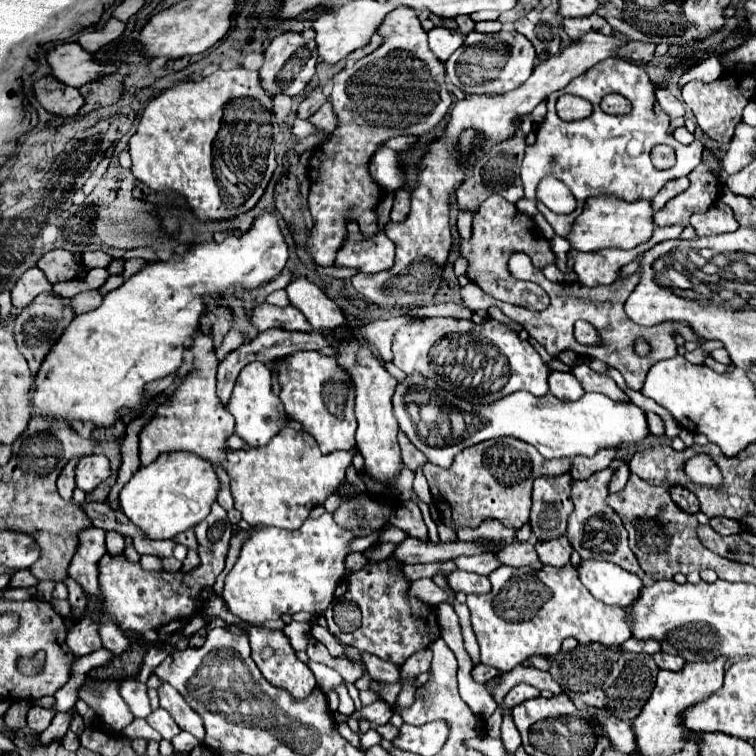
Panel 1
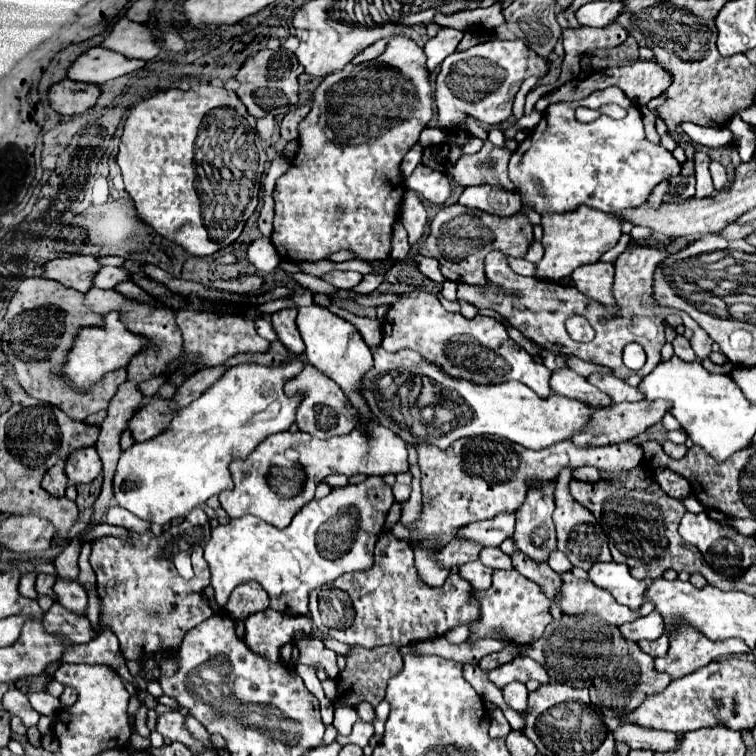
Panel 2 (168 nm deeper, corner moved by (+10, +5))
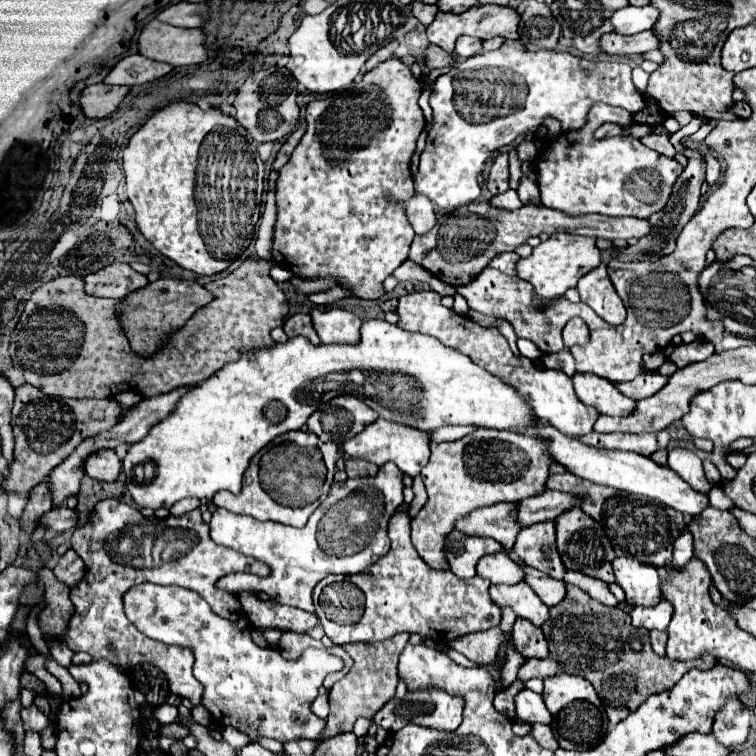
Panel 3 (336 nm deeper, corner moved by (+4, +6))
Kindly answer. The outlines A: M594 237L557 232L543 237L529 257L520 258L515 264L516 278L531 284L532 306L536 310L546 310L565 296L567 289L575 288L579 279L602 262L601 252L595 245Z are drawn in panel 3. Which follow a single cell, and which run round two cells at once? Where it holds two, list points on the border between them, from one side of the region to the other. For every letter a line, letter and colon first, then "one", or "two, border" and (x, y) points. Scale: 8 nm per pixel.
A: one

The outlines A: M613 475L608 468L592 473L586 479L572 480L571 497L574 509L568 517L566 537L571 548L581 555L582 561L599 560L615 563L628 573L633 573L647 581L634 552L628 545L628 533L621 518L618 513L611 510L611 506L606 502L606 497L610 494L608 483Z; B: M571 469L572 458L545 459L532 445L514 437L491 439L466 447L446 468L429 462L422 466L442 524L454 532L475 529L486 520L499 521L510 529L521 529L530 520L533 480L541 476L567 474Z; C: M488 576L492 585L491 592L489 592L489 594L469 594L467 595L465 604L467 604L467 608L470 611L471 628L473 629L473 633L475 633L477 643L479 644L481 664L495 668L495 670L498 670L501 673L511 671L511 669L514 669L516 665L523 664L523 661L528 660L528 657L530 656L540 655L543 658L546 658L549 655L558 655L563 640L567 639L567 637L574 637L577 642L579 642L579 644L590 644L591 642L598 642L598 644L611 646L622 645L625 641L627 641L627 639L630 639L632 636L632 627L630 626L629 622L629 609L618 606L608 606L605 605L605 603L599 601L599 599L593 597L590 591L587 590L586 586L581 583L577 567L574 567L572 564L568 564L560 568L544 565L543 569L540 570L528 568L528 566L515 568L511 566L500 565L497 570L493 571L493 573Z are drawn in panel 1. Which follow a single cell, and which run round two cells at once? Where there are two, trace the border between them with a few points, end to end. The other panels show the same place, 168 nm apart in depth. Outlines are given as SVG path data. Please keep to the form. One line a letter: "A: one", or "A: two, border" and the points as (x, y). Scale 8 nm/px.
A: one
B: one
C: one

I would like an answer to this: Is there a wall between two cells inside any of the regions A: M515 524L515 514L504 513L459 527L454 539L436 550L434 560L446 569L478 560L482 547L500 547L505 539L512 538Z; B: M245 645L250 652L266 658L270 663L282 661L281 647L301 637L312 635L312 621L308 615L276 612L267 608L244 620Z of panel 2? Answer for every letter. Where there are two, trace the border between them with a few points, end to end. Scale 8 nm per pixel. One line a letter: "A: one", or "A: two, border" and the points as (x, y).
A: two, border (454, 539), (465, 539), (468, 542), (479, 543), (482, 546)
B: one

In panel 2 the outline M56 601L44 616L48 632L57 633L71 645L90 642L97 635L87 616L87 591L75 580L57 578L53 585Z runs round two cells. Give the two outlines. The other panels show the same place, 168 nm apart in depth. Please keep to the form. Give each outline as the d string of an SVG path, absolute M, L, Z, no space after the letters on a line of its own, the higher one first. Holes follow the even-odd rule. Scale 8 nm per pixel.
M57 578L56 584L53 585L53 591L56 604L77 616L87 616L88 594L78 581Z
M56 602L45 614L44 626L48 632L57 633L71 645L90 642L97 635L97 630L93 629L88 618L77 616Z

